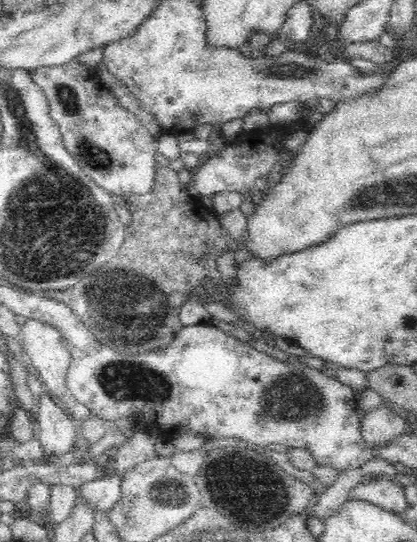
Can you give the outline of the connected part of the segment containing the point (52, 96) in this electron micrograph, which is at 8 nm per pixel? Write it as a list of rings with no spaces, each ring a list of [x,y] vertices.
[[[75,58],[65,65],[45,65],[34,69],[30,72],[30,76],[45,93],[49,101],[49,114],[63,135],[63,143],[67,145],[69,153],[79,161],[85,174],[110,194],[122,198],[127,198],[129,195],[143,195],[153,189],[158,165],[155,158],[158,152],[157,136],[151,135],[135,114],[117,102],[116,97],[111,95],[111,91],[108,91],[101,82],[96,69],[89,69]]]

